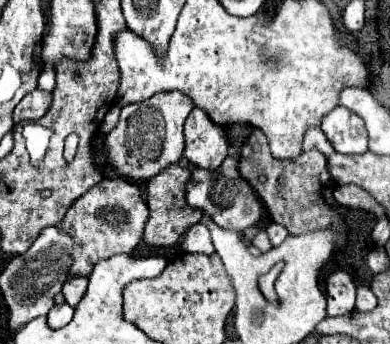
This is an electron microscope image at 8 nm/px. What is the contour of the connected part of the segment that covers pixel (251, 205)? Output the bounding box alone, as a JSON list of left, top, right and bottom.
[186,155,264,233]

